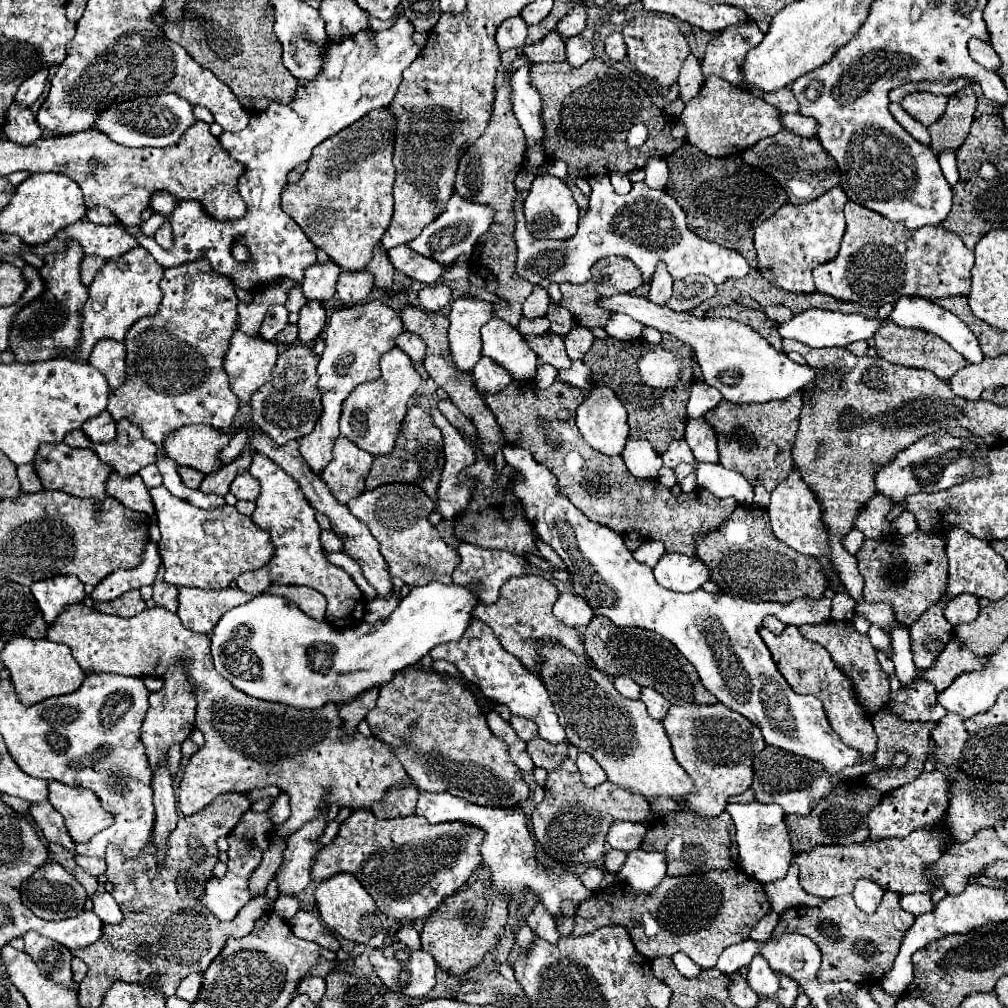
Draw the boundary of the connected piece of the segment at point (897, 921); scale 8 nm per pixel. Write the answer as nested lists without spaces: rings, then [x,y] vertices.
[[[886,891],[882,903],[872,915],[860,911],[850,895],[828,899],[820,907],[788,909],[782,913],[774,935],[780,935],[780,931],[798,931],[818,943],[822,951],[822,967],[818,971],[820,979],[874,985],[892,969],[902,937],[912,927],[912,923],[914,917],[900,907],[900,893]]]

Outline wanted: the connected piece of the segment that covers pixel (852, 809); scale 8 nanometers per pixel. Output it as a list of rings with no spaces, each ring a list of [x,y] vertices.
[[[858,779],[840,781],[808,815],[786,815],[786,825],[790,829],[794,853],[810,851],[816,845],[848,845],[862,843],[868,839],[868,811],[876,807],[882,799],[882,793],[864,785]]]

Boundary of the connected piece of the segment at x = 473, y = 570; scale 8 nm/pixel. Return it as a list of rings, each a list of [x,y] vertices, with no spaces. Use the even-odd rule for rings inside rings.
[[[461,542],[458,547],[458,553],[460,553],[460,563],[458,567],[454,569],[454,583],[456,585],[464,585],[464,587],[476,587],[476,593],[478,593],[478,599],[482,603],[494,603],[498,599],[498,593],[500,593],[500,587],[512,577],[512,575],[524,575],[524,569],[526,569],[526,563],[524,559],[520,559],[518,555],[512,555],[512,553],[506,553],[506,551],[492,551],[492,549],[482,549],[482,547],[476,547],[472,543]]]

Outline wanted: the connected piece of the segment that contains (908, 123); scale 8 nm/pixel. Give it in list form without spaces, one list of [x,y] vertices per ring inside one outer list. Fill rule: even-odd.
[[[890,103],[890,113],[892,113],[894,119],[896,119],[912,137],[916,137],[922,145],[930,145],[930,133],[928,133],[928,129],[926,129],[922,123],[918,123],[916,119],[912,119],[912,117],[902,109],[900,103]]]

